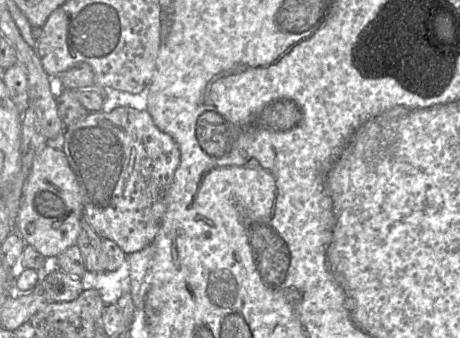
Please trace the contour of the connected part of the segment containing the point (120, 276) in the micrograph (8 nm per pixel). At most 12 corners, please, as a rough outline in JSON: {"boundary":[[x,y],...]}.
{"boundary":[[129,270],[80,277],[83,289],[96,289],[105,305],[117,305],[130,291]]}

